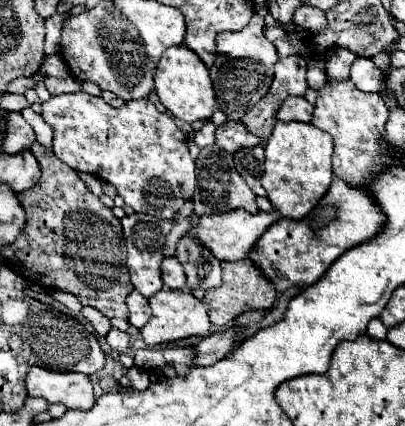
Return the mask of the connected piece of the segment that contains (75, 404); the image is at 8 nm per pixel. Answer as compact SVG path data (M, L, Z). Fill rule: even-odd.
M35 366L29 370L25 384L29 396L43 398L49 404L63 404L79 410L89 410L95 404L91 380L83 374L51 372Z

